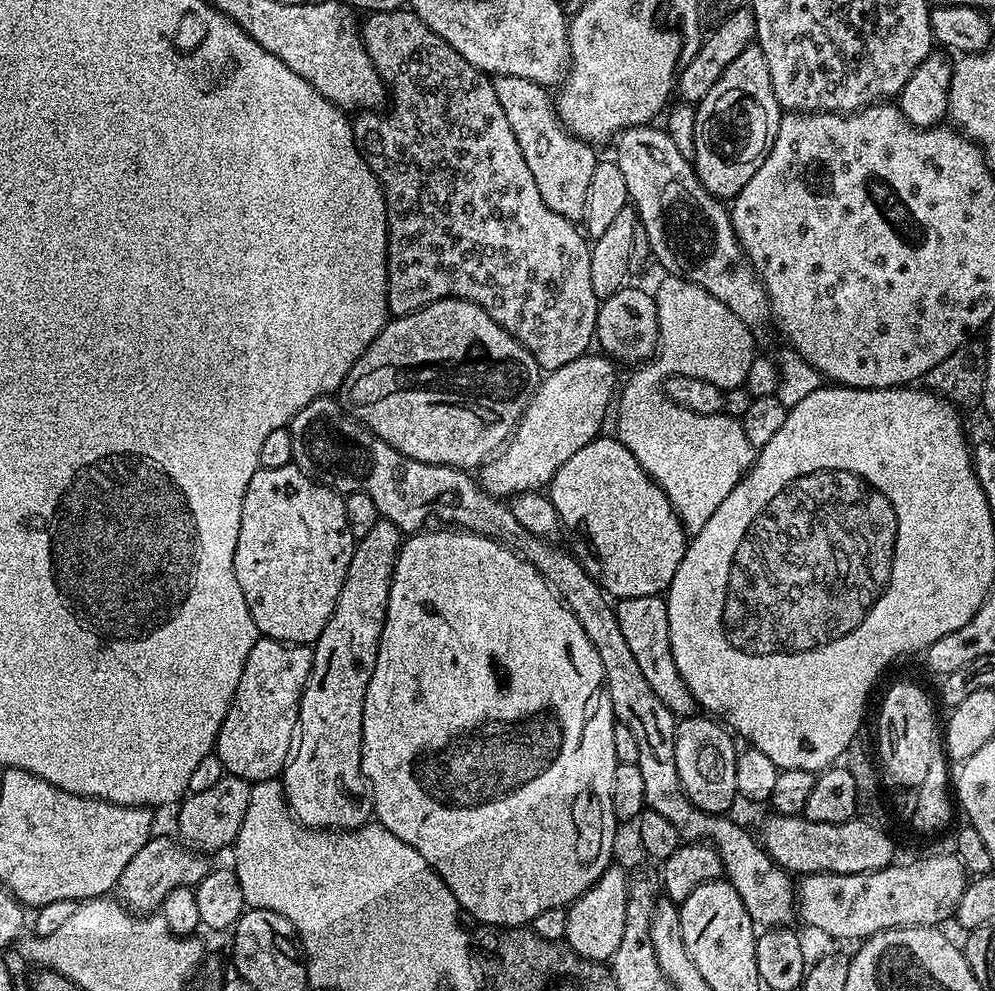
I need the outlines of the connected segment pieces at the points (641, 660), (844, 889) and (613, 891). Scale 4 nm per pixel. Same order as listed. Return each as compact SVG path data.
M663 595L643 596L642 598L626 598L620 600L615 605L618 627L622 629L622 635L626 638L626 643L630 645L630 651L634 653L634 658L638 662L638 667L642 669L642 674L646 682L650 682L650 690L662 698L662 702L672 711L672 715L677 718L687 718L697 711L696 699L690 694L686 682L678 674L674 666L674 658L670 650L670 630L668 629L668 601Z
M948 853L940 856L924 858L910 864L892 864L886 868L879 868L876 872L859 872L858 874L838 874L837 872L814 872L803 877L804 880L798 884L798 916L802 921L805 920L812 928L817 928L820 932L825 932L828 936L833 936L836 940L856 940L873 936L875 932L885 932L891 928L909 928L909 927L937 927L942 921L950 920L955 915L958 902L968 885L967 872L954 854Z
M610 866L578 899L572 901L566 918L564 940L568 947L582 958L611 961L618 942L622 942L622 929L626 926L626 902L628 901L628 876L625 869Z

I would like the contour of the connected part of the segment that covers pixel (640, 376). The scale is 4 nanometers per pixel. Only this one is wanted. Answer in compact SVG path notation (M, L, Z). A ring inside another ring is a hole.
M665 275L663 279L654 288L660 331L656 354L639 365L625 384L623 381L614 412L614 435L670 498L685 529L695 534L710 522L710 514L722 506L726 494L748 475L757 449L746 442L746 434L734 426L731 415L707 416L686 410L664 395L664 382L669 376L693 376L721 386L743 385L758 348L753 329L747 328L734 310L718 302L714 294L680 276Z

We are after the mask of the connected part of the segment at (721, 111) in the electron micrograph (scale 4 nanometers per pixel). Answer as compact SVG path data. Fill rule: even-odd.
M752 43L749 48L742 50L742 54L738 54L738 58L734 58L734 62L730 62L730 66L726 66L718 82L710 86L710 94L706 94L706 98L695 105L695 110L692 163L696 176L710 195L724 202L731 201L742 190L742 186L754 178L758 166L762 166L772 140L778 134L782 115L780 103L774 98L774 86L770 82L770 64L766 62L766 54L759 44Z

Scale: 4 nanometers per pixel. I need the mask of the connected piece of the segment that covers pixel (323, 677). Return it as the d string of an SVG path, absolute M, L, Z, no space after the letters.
M383 518L374 526L374 530L370 530L370 534L366 534L366 538L356 540L356 549L350 558L348 577L346 582L342 582L342 590L338 594L334 614L330 614L330 622L326 622L326 630L322 630L322 634L316 639L312 648L310 678L306 682L300 699L298 739L282 773L284 799L288 801L288 809L300 823L308 828L351 830L360 827L366 820L363 806L356 801L355 794L348 789L348 784L344 781L344 772L356 774L360 770L362 714L366 686L370 686L370 678L374 674L380 635L384 629L384 619L388 609L392 575L396 569L396 555L400 552L401 543L400 528Z

